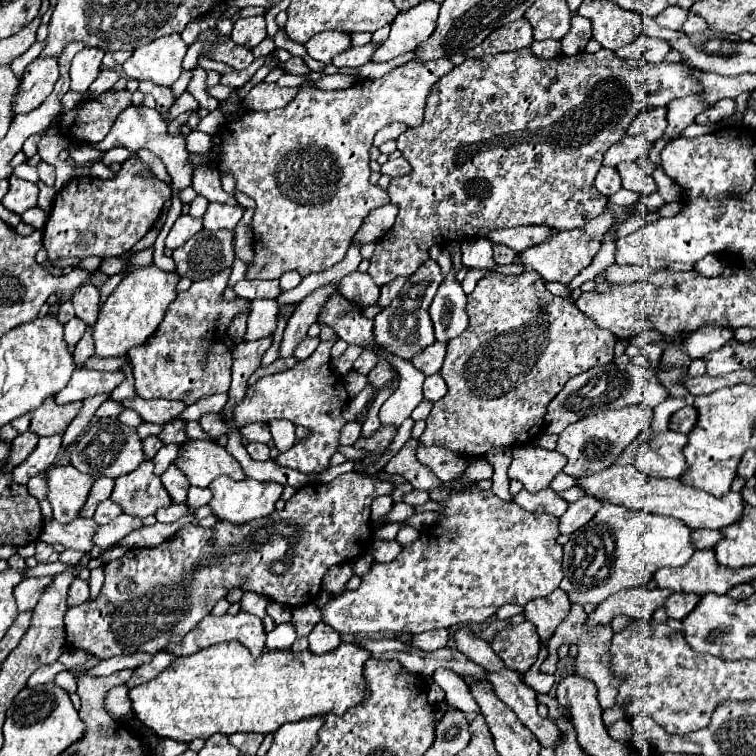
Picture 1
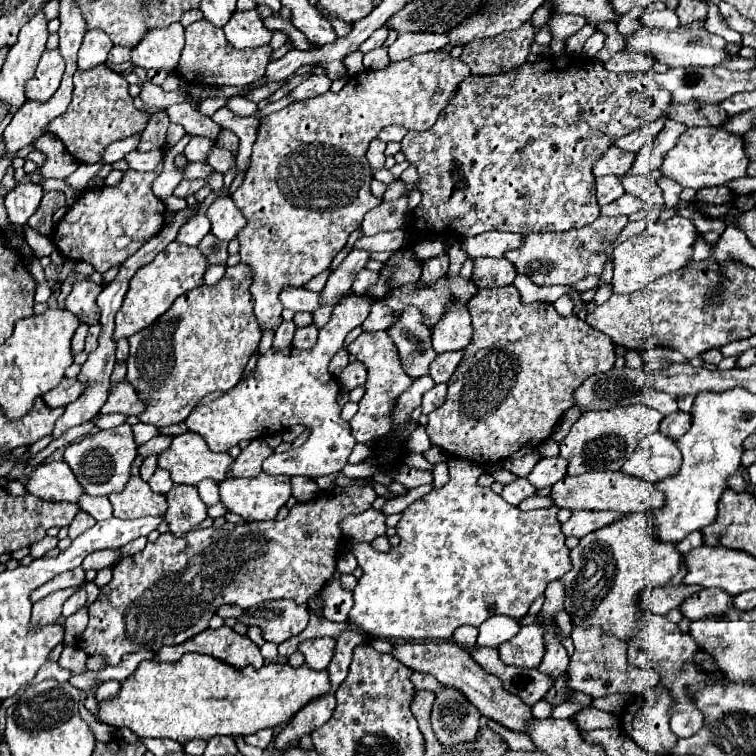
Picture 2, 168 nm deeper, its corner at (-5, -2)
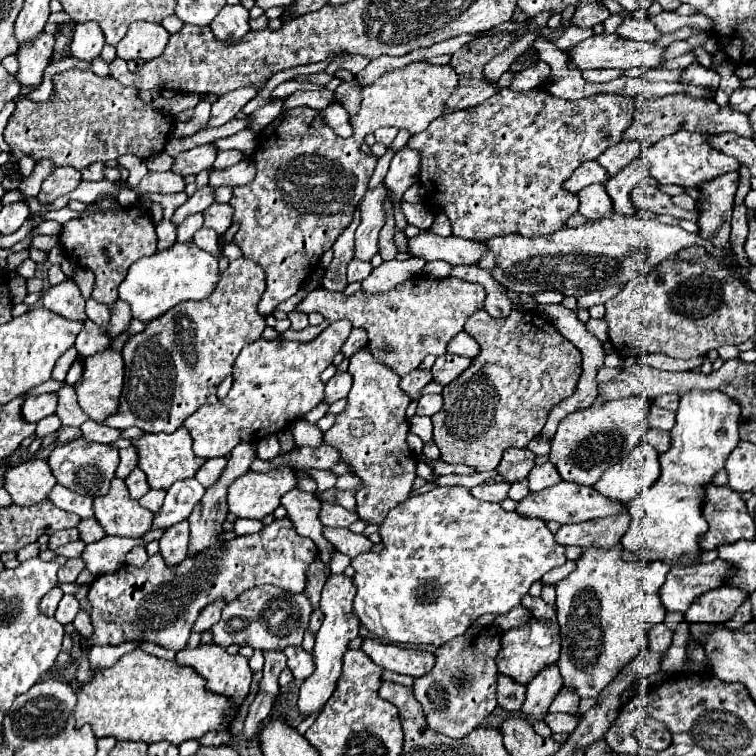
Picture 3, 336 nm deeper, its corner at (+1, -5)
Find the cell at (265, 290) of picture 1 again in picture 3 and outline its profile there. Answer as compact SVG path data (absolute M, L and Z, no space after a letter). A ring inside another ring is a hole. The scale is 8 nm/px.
M420 277L420 281L408 279L406 283L394 287L390 293L380 295L366 295L358 291L346 297L340 291L328 291L320 287L310 291L296 305L296 311L316 311L330 321L342 317L350 319L354 327L362 327L368 331L368 343L374 357L392 367L398 375L406 375L416 369L428 353L446 353L446 343L458 331L462 331L466 319L484 305L484 297L484 287L478 283L468 283L458 277Z

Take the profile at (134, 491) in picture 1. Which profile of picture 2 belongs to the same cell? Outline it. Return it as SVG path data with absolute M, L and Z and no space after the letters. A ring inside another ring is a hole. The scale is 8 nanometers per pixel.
M136 457L132 462L130 478L120 494L110 494L110 502L114 506L114 516L120 520L134 520L142 516L162 516L168 508L166 496L160 496L148 488L146 482L140 480L138 468L143 458Z

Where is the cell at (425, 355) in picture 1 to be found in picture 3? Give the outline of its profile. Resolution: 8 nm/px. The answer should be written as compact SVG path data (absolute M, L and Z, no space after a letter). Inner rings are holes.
M440 355L432 367L432 377L436 383L440 385L448 385L450 381L454 381L466 367L470 365L470 359L460 357L460 355Z

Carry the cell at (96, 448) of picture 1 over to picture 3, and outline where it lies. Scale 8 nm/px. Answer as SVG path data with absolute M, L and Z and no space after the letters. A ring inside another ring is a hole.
M76 439L70 443L58 445L50 453L48 465L62 487L68 487L68 489L82 493L82 495L98 497L98 495L106 495L106 491L110 489L110 481L116 475L118 449L112 445L104 445L104 443L92 443L86 439Z

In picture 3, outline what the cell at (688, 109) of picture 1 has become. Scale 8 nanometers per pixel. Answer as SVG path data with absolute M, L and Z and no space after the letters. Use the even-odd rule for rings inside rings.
M642 157L634 159L630 167L624 167L614 179L606 181L606 191L614 201L614 211L620 215L634 215L636 209L632 207L628 193L634 185L640 185L646 179L646 165L642 163Z

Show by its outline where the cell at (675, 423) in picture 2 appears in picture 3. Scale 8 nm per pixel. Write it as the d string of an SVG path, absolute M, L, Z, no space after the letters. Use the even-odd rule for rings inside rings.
M648 429L646 435L644 435L644 441L650 443L660 453L664 453L670 447L670 433L668 431L658 431L658 429Z

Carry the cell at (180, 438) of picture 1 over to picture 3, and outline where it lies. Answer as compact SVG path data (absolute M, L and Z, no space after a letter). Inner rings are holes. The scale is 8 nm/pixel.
M134 447L120 449L120 465L116 477L128 477L136 465L138 465L138 451L134 451Z

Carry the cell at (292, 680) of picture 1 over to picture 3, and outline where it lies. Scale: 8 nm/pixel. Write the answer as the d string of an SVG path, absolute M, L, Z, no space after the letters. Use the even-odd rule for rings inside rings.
M132 651L122 655L112 667L104 671L96 671L90 685L82 685L78 693L78 703L74 709L76 727L88 723L96 737L114 737L120 741L144 741L158 743L168 741L172 745L180 745L188 739L200 739L208 731L228 731L236 721L240 709L226 695L218 695L206 689L204 677L200 677L194 667L178 665L176 661L164 661L152 657L144 651Z

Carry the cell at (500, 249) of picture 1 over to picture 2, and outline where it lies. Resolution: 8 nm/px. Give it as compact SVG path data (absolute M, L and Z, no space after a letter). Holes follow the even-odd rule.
M480 258L474 260L472 282L478 288L502 288L510 286L516 278L516 270L504 258Z

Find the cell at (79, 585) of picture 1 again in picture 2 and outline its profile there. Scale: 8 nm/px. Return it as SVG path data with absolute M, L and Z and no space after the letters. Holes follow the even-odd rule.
M78 588L66 602L64 602L64 610L62 610L62 616L68 618L72 616L74 612L78 612L82 606L86 604L86 590L84 588Z

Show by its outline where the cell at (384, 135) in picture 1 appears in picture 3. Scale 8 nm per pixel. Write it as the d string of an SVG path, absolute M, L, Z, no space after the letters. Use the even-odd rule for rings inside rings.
M382 127L382 129L378 129L378 131L374 133L374 137L376 137L378 143L384 143L384 145L388 147L388 145L394 141L396 133L398 133L396 127Z

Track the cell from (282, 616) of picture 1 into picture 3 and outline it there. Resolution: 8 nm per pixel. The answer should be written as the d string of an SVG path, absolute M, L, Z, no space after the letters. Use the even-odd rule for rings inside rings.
M274 585L254 587L224 607L222 619L212 627L214 643L222 647L228 647L230 643L236 643L240 647L250 645L262 651L300 645L304 629L308 627L308 621L310 621L310 613L312 613L312 607L304 593L290 595L288 591Z

